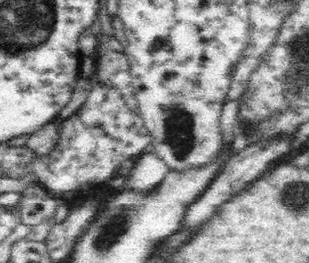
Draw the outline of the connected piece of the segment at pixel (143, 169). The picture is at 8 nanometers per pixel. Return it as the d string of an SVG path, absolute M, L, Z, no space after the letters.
M150 149L142 153L136 163L130 167L124 189L136 194L151 194L163 186L168 177L168 166L158 156L150 153Z

